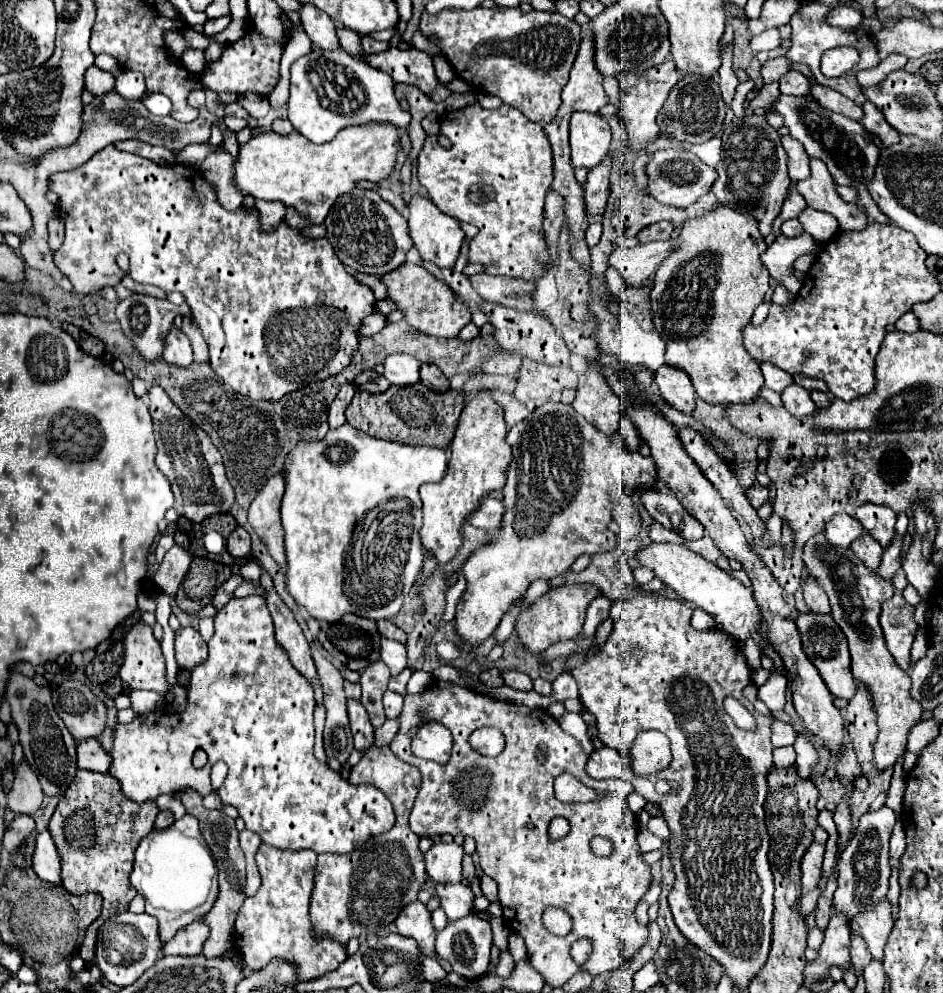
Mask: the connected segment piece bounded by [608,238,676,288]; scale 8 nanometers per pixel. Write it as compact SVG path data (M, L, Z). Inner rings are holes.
M666 240L666 242L648 242L648 244L638 244L634 248L616 248L610 254L610 268L618 270L628 286L642 286L646 278L650 278L662 260L672 252L676 246L676 240Z

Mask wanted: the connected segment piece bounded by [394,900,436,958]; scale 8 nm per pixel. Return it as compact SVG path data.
M412 902L408 906L404 906L400 910L400 914L396 916L396 928L398 934L406 936L406 938L414 938L418 942L418 948L422 950L424 956L428 958L436 958L436 948L434 948L434 940L436 940L436 930L430 924L430 912L422 902Z

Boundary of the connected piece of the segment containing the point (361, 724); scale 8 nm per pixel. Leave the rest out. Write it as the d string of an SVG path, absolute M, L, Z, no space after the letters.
M348 700L348 716L350 716L350 728L354 734L354 748L364 752L374 746L374 726L368 720L368 714L364 706L356 700Z

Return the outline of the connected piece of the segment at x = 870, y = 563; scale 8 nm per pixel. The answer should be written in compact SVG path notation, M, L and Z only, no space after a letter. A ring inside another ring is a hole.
M862 534L858 540L852 542L850 550L870 568L874 570L878 564L880 564L880 558L882 558L882 546L870 536L870 534Z

